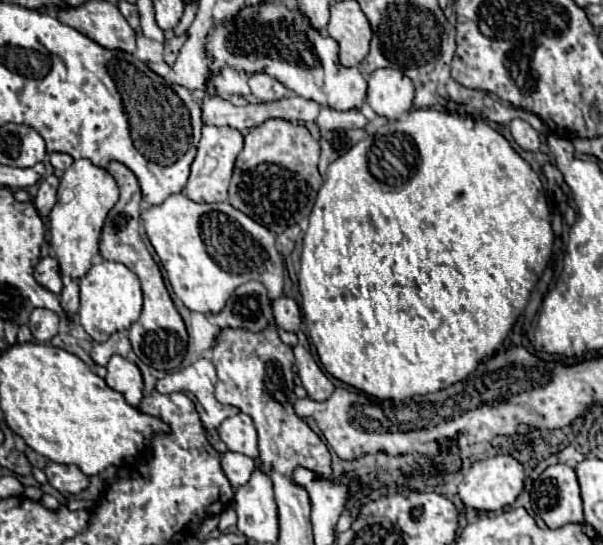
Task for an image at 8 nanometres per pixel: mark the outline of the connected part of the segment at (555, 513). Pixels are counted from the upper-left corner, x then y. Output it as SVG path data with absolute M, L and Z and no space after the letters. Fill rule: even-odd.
M550 465L534 481L532 499L538 505L538 515L550 529L568 523L584 523L580 485L572 467Z

